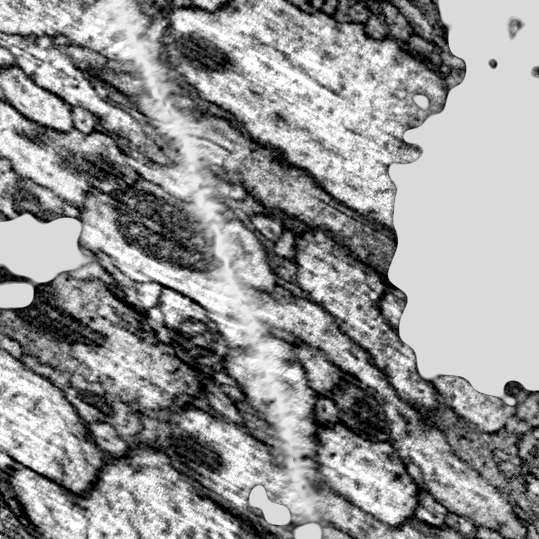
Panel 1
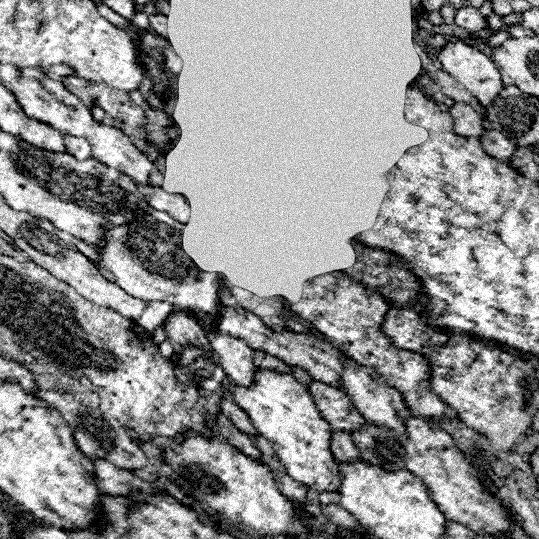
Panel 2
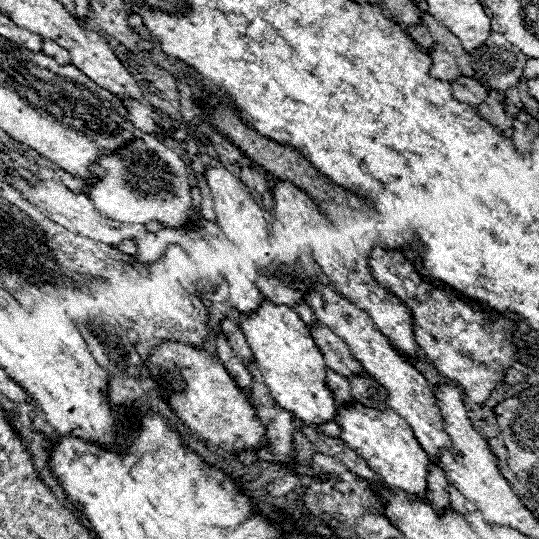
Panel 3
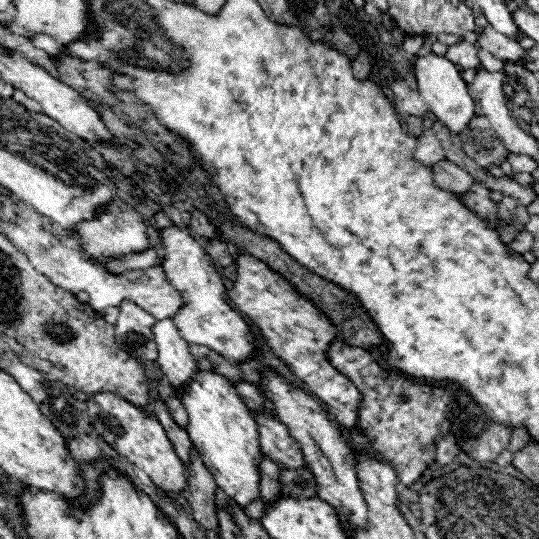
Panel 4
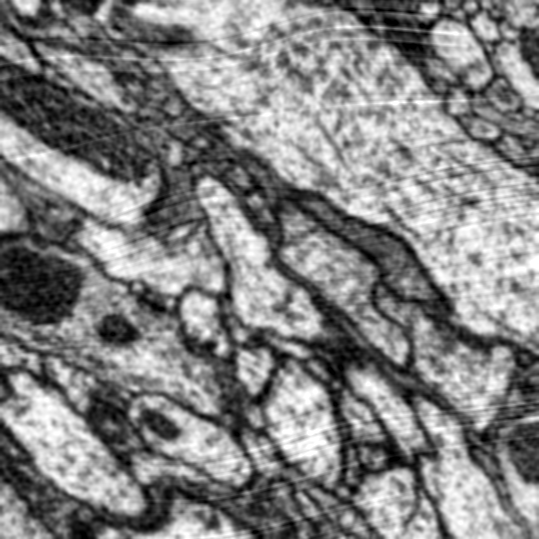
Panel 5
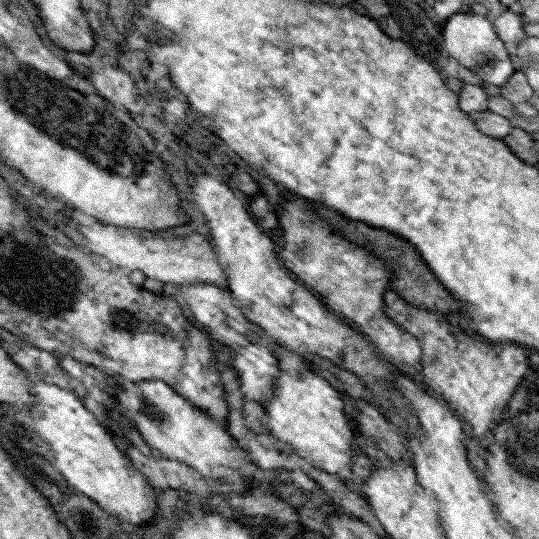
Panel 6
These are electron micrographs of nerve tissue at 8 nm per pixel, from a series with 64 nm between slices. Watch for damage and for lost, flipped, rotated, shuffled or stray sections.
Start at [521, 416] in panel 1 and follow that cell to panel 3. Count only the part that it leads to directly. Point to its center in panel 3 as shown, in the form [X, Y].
[517, 373]

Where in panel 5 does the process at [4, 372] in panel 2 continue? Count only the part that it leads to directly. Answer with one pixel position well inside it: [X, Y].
[10, 355]

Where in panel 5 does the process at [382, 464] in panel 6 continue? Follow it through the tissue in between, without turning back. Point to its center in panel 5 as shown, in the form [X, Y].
[372, 460]

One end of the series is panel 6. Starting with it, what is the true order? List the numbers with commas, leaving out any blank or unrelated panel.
6, 5, 4, 3, 2, 1

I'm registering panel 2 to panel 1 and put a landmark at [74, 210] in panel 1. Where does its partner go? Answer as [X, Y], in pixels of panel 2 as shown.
[77, 237]

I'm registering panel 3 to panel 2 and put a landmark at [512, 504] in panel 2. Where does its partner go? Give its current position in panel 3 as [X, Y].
[480, 450]

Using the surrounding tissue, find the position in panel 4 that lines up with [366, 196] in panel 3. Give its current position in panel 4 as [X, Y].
[348, 287]

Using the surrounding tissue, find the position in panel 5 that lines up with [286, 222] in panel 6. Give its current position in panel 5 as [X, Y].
[282, 217]

